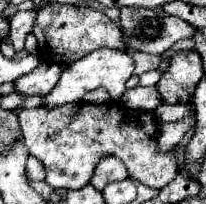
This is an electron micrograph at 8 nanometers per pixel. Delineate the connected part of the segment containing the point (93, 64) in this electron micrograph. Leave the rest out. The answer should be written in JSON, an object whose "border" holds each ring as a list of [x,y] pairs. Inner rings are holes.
{"border":[[[95,50],[93,54],[87,54],[85,58],[81,58],[73,64],[69,64],[67,68],[63,68],[63,74],[61,74],[57,86],[45,96],[43,104],[53,108],[53,106],[59,106],[59,104],[79,102],[79,100],[83,100],[83,96],[89,90],[95,90],[95,88],[105,88],[111,94],[111,98],[117,100],[125,92],[125,82],[129,80],[133,70],[135,70],[135,62],[127,52],[121,52],[121,50]]]}

